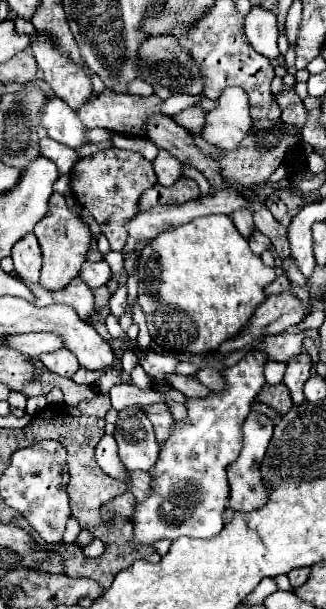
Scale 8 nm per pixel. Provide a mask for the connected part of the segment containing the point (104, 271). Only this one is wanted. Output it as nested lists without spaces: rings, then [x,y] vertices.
[[[85,261],[81,265],[81,275],[79,277],[81,277],[83,283],[87,283],[91,289],[95,289],[95,287],[101,287],[101,285],[105,285],[109,281],[111,269],[109,269],[109,265],[105,261],[99,261],[99,263]]]

